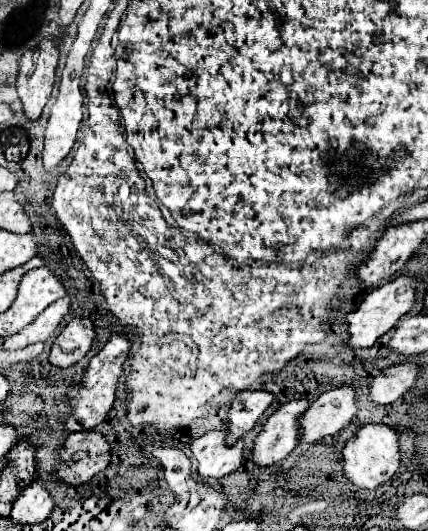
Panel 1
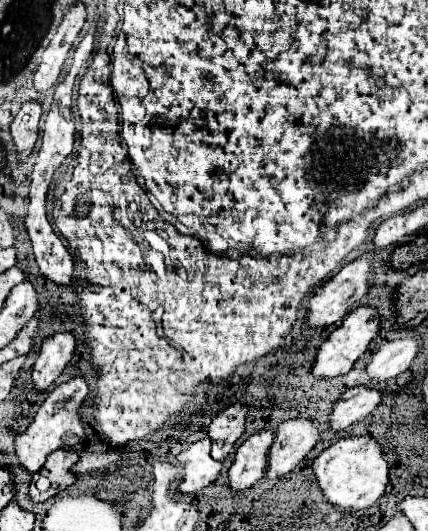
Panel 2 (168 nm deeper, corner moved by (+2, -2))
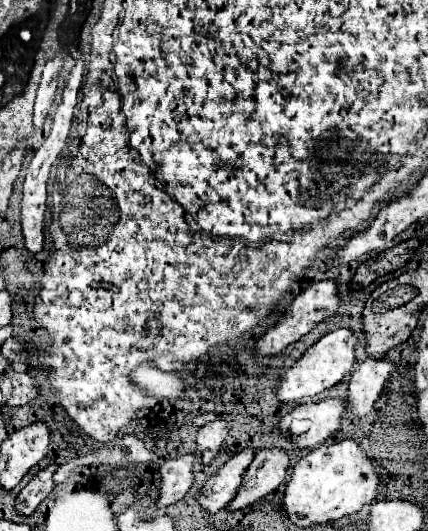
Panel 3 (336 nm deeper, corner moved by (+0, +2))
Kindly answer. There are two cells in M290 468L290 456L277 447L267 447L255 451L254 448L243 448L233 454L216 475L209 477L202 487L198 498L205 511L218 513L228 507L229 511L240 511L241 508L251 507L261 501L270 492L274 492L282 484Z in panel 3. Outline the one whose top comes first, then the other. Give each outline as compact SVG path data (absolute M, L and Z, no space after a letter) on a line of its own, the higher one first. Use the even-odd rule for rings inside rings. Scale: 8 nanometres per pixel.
M267 447L256 451L252 464L243 474L236 497L228 504L229 511L240 511L261 501L282 484L290 468L290 456L277 447Z
M254 448L241 449L223 464L216 475L209 477L198 498L205 511L218 513L220 509L228 507L233 497L236 497L243 474L252 464L255 454Z

